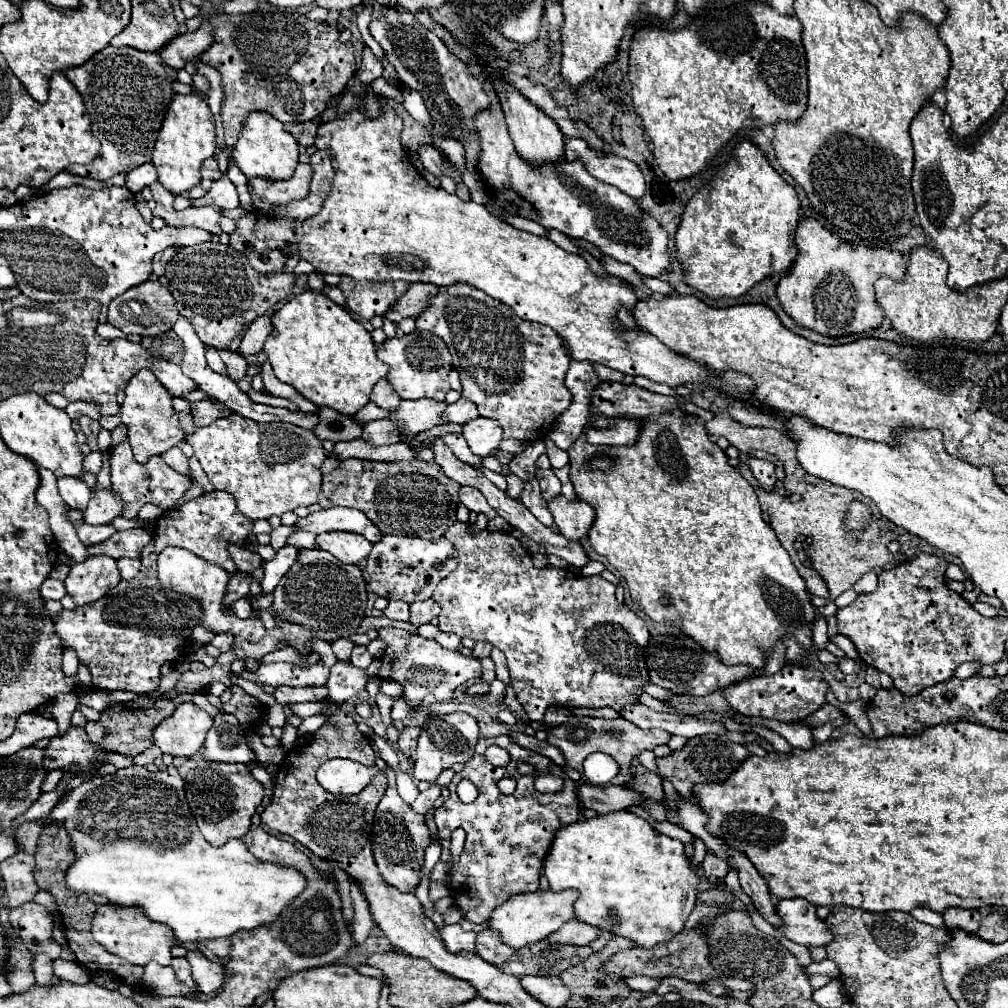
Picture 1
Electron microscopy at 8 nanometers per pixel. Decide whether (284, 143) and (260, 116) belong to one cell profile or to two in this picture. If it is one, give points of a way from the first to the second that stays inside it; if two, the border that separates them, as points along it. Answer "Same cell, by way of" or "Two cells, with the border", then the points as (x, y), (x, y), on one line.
Same cell, by way of (268, 132)

